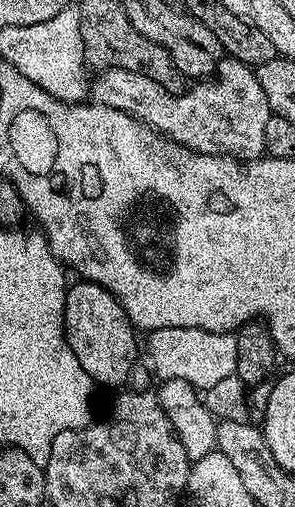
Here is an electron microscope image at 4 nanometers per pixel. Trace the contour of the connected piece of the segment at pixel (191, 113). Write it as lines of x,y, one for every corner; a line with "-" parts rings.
223,57
212,80
191,85
186,93
177,96
168,96
156,80
148,80
148,76
127,70
103,70
97,77
91,81
88,91
97,105
130,114
145,126
197,154
221,154
235,160
253,160
266,149
264,127
272,113
270,105
264,96
264,88
260,88
257,73
235,58

